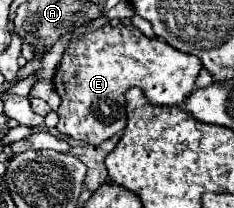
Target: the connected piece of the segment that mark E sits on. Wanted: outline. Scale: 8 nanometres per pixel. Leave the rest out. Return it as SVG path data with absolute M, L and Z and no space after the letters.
M118 24L118 26L102 26L98 30L86 32L82 36L74 36L68 44L68 48L64 50L62 62L56 68L54 74L54 90L60 96L60 106L58 106L58 116L60 122L56 126L56 130L64 136L70 136L74 140L82 140L88 144L102 144L104 140L120 134L126 126L126 100L124 94L128 88L138 86L144 96L148 98L150 104L156 106L182 106L184 100L192 94L194 90L194 80L200 72L202 64L200 60L196 60L196 56L192 54L182 54L176 52L176 48L172 48L170 44L164 44L164 40L160 38L146 38L136 26L126 26L126 24Z

